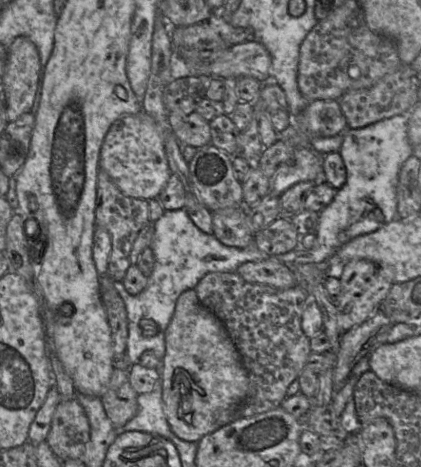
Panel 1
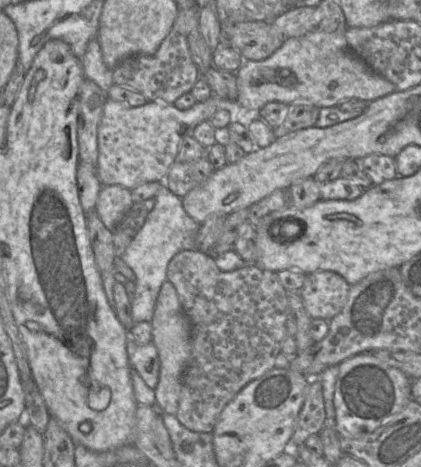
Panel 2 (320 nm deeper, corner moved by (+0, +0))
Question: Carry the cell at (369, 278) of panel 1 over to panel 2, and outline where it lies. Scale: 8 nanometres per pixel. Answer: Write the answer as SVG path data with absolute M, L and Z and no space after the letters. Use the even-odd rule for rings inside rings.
M319 270L307 274L299 294L312 319L330 321L343 309L350 284L338 273Z

